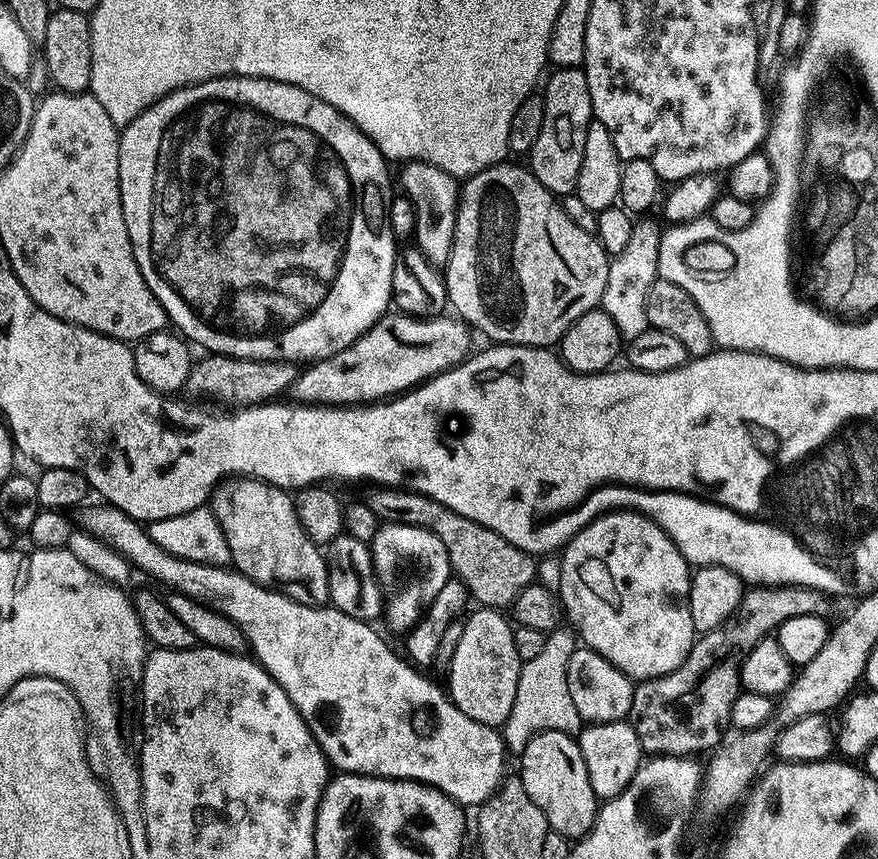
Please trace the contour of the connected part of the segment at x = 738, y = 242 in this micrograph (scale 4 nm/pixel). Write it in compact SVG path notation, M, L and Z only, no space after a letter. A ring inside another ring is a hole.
M701 218L699 220L691 221L687 224L684 222L677 223L672 226L672 229L665 231L660 238L660 249L658 250L658 266L656 271L659 279L665 280L666 282L674 282L674 286L682 286L682 290L686 290L686 294L690 294L690 298L694 298L694 302L698 302L698 310L702 310L702 314L706 318L706 322L710 322L710 330L712 331L712 339L721 349L724 350L735 350L737 352L762 352L765 356L775 356L778 360L784 360L787 364L794 364L797 368L822 368L822 350L826 347L826 325L830 322L822 320L820 316L816 316L812 310L800 306L798 302L792 300L792 296L788 294L788 288L786 288L786 264L784 264L784 230L778 230L778 226L782 228L782 222L778 220L764 220L764 228L756 228L756 232L752 232L752 228L749 228L745 223L748 232L744 232L744 236L731 236L729 229L714 227L711 219ZM704 240L713 240L718 242L722 246L726 246L734 254L736 261L734 266L728 269L727 272L723 273L719 277L720 284L715 284L715 279L712 278L701 278L697 273L689 270L684 261L684 255L686 250L691 248L693 244L700 244Z

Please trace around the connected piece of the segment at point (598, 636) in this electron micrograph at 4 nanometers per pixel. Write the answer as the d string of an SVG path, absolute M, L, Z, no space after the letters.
M613 510L585 524L583 530L575 533L563 545L559 559L561 580L558 596L583 647L604 656L636 682L665 676L682 666L694 643L688 609L690 565L669 533L663 532L654 521L635 510Z

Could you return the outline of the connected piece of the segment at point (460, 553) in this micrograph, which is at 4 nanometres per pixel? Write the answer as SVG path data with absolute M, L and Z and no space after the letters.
M373 487L376 489L366 496L370 510L374 510L376 517L384 522L417 524L420 528L430 529L437 541L446 546L453 571L464 581L471 599L477 600L477 605L503 609L503 604L511 605L521 590L536 580L537 561L518 546L506 542L502 534L450 510L422 492L396 487Z

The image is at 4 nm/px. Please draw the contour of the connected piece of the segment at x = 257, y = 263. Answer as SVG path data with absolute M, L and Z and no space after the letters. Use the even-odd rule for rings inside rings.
M221 76L218 80L189 84L179 88L177 92L168 93L164 99L156 101L151 108L136 114L136 117L120 132L120 205L124 211L124 221L128 231L128 240L132 243L132 253L136 259L138 270L143 276L148 276L149 280L154 281L155 284L164 277L166 282L170 284L168 288L159 288L156 285L156 294L164 299L164 304L172 307L169 321L178 320L182 328L200 330L202 321L206 322L206 314L203 313L212 312L214 306L218 304L218 298L222 298L224 294L230 296L230 292L232 292L232 300L234 300L236 308L242 308L240 312L236 312L236 316L242 314L246 318L218 322L220 318L212 316L207 323L216 329L248 328L248 332L264 332L264 325L266 324L281 324L292 320L299 322L300 316L304 316L304 312L312 312L312 308L316 308L316 304L320 303L320 288L324 288L324 284L328 284L328 280L324 280L324 272L328 272L328 268L341 268L344 265L344 260L348 260L348 235L356 232L356 224L350 224L352 198L358 204L362 204L362 202L360 202L356 184L354 184L354 180L346 168L346 162L342 160L338 150L322 134L318 134L316 130L312 130L300 122L284 120L284 118L270 114L270 112L291 112L296 106L296 100L293 96L295 94L295 89L291 85L283 84L277 80L261 80L259 76ZM227 96L268 96L269 110L262 110L262 108L254 106L254 102L225 102ZM203 100L212 101L201 106L200 113L196 116L196 125L189 130L188 137L181 142L176 157L160 156L160 143L164 140L164 131L187 108L192 108L195 104L202 103ZM196 304L202 304L206 308L195 312L193 306Z

